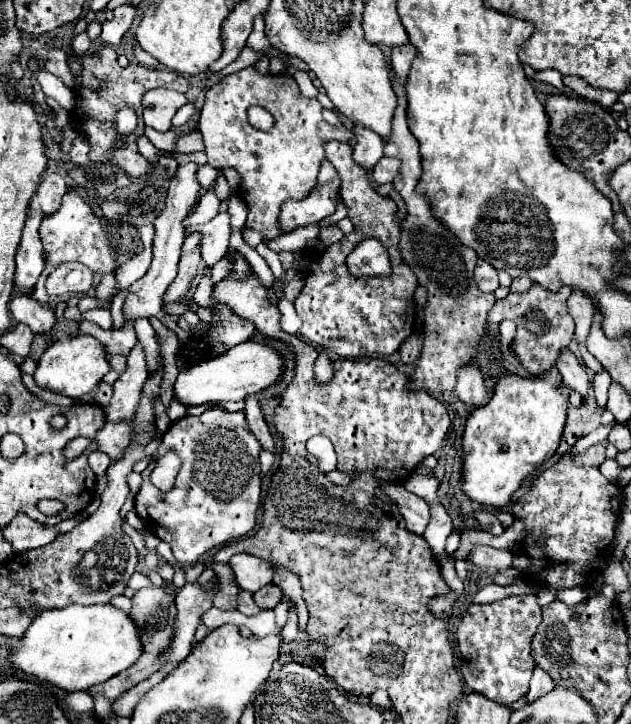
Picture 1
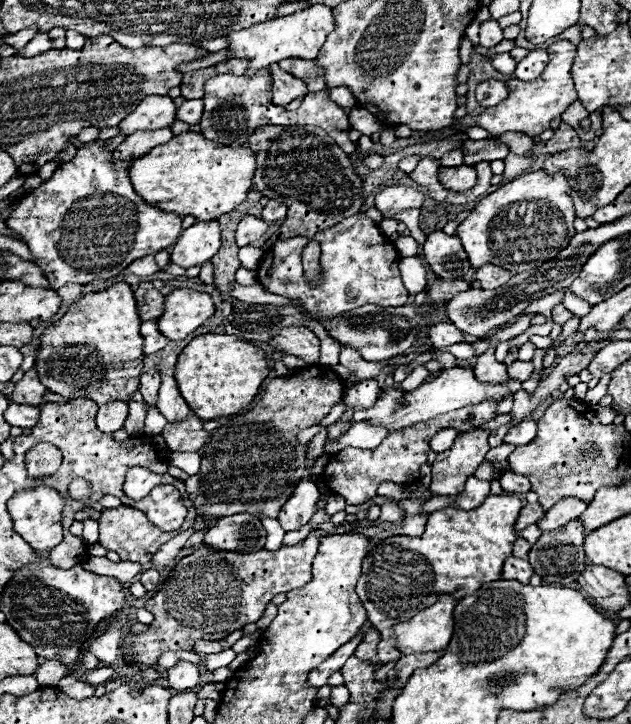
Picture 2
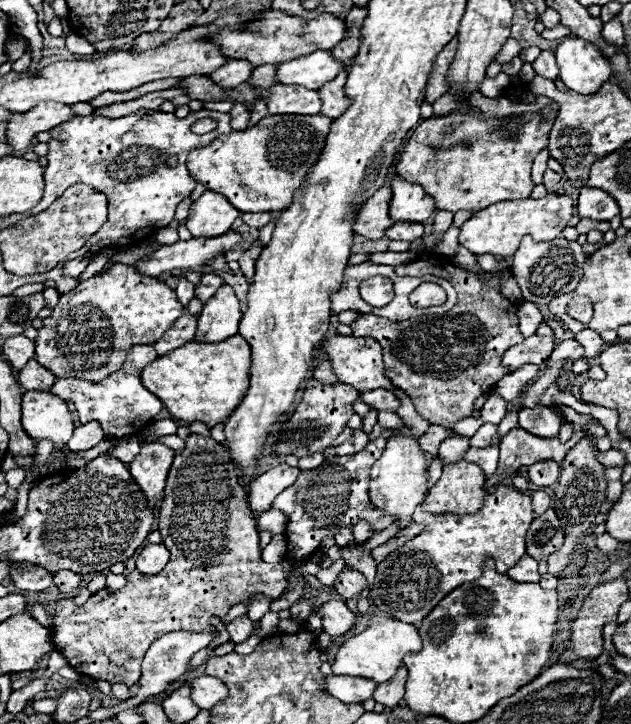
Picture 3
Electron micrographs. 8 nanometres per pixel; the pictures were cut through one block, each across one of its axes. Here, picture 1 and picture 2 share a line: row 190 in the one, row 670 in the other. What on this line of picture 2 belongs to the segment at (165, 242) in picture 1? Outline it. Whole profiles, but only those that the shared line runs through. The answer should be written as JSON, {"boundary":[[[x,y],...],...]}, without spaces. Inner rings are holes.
{"boundary":[[[180,660],[176,666],[172,666],[170,670],[166,670],[170,688],[174,690],[190,690],[194,686],[198,686],[198,676],[200,676],[200,668],[192,662],[184,662]]]}

